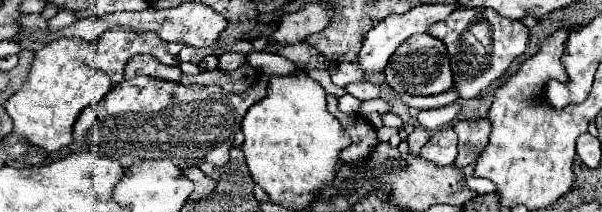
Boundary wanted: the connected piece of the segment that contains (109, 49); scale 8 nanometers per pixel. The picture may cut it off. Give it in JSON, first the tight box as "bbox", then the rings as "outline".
{"bbox":[89,28,179,84],"outline":[[[115,28],[103,34],[97,42],[97,56],[89,62],[91,68],[109,74],[111,82],[117,84],[123,78],[125,64],[135,54],[151,54],[163,64],[179,64],[177,56],[167,54],[165,40],[153,32],[129,32],[125,28]]]}

